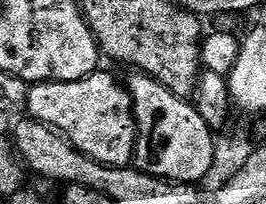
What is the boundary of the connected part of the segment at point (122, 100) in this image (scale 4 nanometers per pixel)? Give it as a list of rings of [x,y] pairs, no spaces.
[[[98,71],[78,81],[42,81],[29,90],[28,116],[48,125],[83,155],[101,165],[125,167],[134,160],[137,148],[137,120],[133,117],[133,98],[128,88],[109,73]]]

